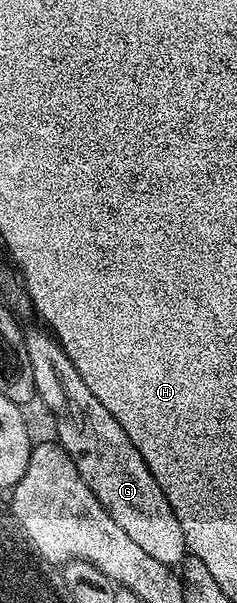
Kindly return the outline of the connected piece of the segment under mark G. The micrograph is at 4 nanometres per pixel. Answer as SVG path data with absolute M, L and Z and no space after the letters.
M47 329L24 330L26 356L30 356L30 368L34 368L34 384L36 397L44 401L46 408L53 413L57 425L56 441L60 447L74 460L74 468L86 480L90 492L106 508L110 520L139 544L154 560L162 560L162 564L176 568L186 557L186 547L182 536L182 524L178 524L178 516L174 516L174 508L170 508L170 500L158 488L158 480L146 468L146 460L142 460L142 452L130 444L130 436L122 432L122 424L102 408L98 396L86 388L82 376L78 376L78 368L70 364L66 352Z

